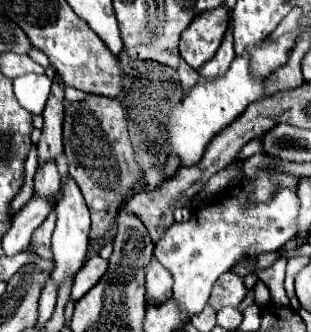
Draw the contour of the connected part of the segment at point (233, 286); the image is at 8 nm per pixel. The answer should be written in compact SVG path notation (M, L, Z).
M223 273L215 282L211 291L209 305L219 311L223 307L237 307L247 295L247 289L243 285L243 277L235 273Z

